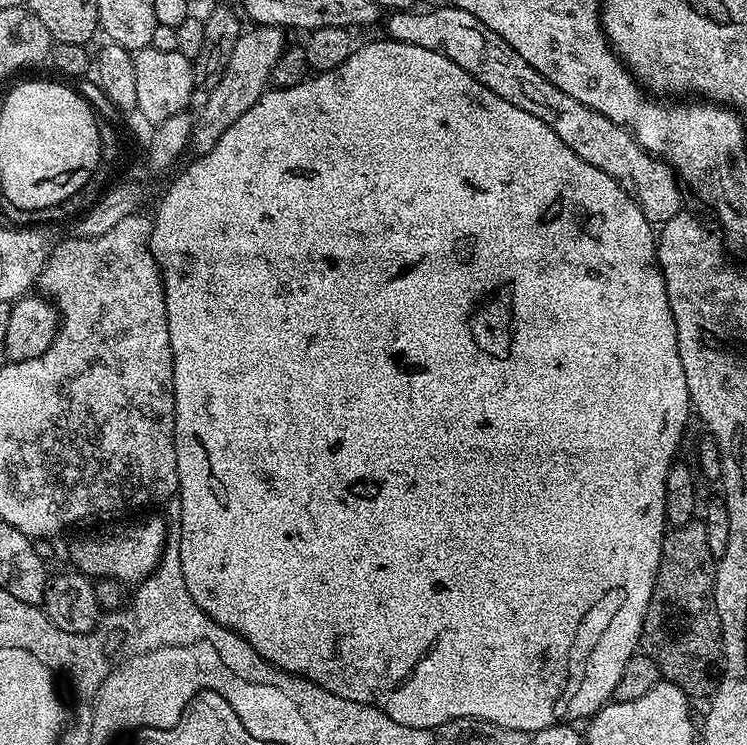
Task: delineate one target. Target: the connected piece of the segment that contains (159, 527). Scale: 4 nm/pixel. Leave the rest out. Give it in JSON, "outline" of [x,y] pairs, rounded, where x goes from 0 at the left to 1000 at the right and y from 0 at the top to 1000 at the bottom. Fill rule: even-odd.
{"outline":[[[198,693],[162,714],[150,714],[146,719],[129,719],[124,725],[112,725],[96,736],[96,752],[100,766],[111,768],[119,776],[143,776],[167,781],[186,781],[201,772],[214,757],[214,746],[226,723],[228,710],[221,694]]]}

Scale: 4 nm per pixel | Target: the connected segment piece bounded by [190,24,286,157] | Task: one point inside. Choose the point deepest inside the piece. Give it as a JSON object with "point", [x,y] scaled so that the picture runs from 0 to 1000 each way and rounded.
{"point":[332,99]}

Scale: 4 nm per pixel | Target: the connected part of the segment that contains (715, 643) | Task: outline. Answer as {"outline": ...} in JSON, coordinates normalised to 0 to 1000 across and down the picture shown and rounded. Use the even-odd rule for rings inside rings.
{"outline":[[[928,701],[906,709],[896,707],[889,715],[884,764],[878,772],[878,785],[870,797],[865,830],[857,848],[855,868],[861,879],[876,883],[876,889],[881,889],[885,909],[893,917],[908,921],[922,937],[952,936],[967,906],[969,854],[964,848],[964,828],[959,821],[960,756],[960,748],[950,744],[942,702]]]}

